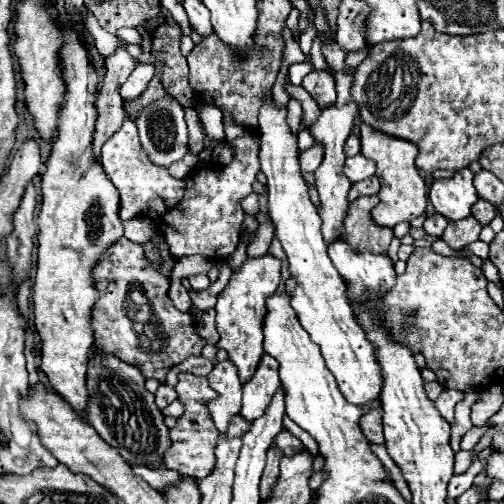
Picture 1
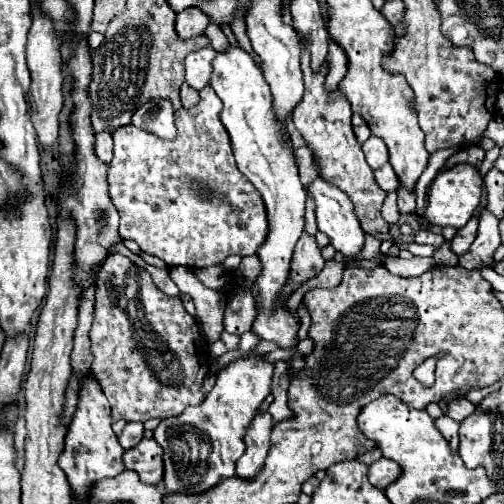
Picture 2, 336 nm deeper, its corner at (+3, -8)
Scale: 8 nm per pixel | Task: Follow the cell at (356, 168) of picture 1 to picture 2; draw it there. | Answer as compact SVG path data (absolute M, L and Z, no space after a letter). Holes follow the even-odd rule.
M371 136L365 144L363 144L363 152L367 158L367 164L377 170L383 164L387 164L387 146L383 144L383 140L379 140L377 136Z

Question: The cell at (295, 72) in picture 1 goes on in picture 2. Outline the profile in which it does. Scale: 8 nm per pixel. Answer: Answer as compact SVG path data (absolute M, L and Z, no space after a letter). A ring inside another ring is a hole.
M308 195L306 198L304 232L307 232L307 234L315 235L317 231L318 228L316 224L315 204L312 197Z

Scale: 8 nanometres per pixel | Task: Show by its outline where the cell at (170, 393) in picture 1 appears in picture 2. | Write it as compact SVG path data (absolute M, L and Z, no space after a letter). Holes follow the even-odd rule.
M129 422L127 426L125 426L125 430L123 430L123 434L119 436L119 444L125 448L125 450L129 450L129 448L133 448L135 444L139 444L139 440L143 438L143 422Z

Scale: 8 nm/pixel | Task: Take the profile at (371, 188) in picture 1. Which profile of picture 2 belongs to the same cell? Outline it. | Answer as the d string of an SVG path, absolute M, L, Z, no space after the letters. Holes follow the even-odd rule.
M385 164L383 168L375 170L375 180L377 180L377 184L379 184L385 192L393 192L393 190L399 188L399 178L397 178L397 174L393 172L391 164Z

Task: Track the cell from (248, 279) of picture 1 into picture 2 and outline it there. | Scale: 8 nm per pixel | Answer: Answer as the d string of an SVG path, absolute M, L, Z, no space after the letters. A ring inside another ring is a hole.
M249 330L249 332L241 334L239 344L237 344L237 350L241 352L241 358L227 364L217 374L217 382L215 382L213 390L207 394L207 398L199 406L193 406L191 410L185 410L181 416L163 420L155 428L153 438L165 450L165 454L163 454L163 460L165 460L163 486L165 486L167 492L191 492L191 494L195 494L195 492L203 492L203 490L215 486L221 478L235 476L235 462L245 452L245 444L243 444L245 430L251 422L251 416L255 416L261 402L269 394L271 376L273 376L273 368L275 368L273 362L267 362L267 354L257 354L255 352L259 344L261 344L261 338L255 332Z

